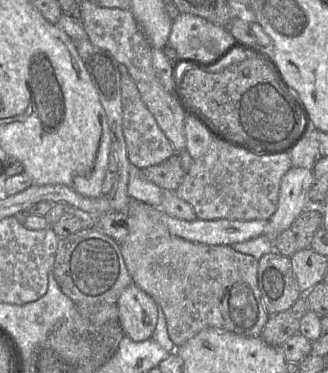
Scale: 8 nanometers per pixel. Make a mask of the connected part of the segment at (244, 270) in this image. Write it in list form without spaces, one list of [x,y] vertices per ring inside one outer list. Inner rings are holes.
[[[129,199],[127,208],[127,217],[129,233],[119,242],[120,251],[133,283],[141,290],[147,293],[162,309],[170,340],[176,347],[184,345],[188,340],[193,338],[200,331],[207,328],[222,329],[242,337],[260,337],[262,330],[270,317],[264,308],[261,300],[261,294],[257,283],[258,260],[248,254],[243,254],[232,249],[227,245],[207,245],[184,240],[171,234],[162,221],[162,210],[159,207],[151,206],[137,199]]]

